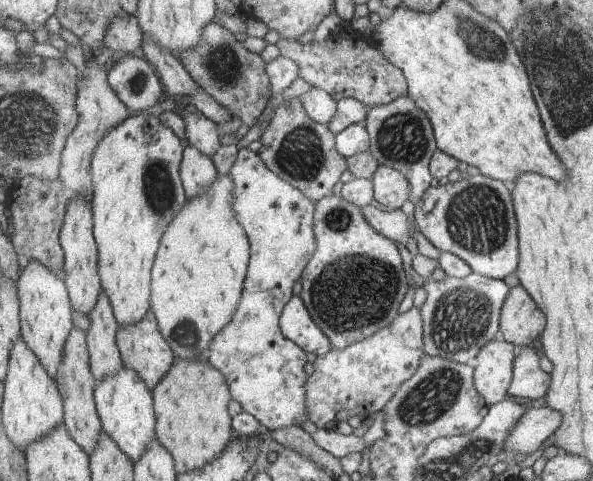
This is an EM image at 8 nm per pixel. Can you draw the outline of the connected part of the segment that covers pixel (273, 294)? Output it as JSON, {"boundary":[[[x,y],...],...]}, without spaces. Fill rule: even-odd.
{"boundary":[[[244,148],[239,151],[230,173],[236,182],[236,198],[232,206],[236,208],[240,224],[243,224],[251,239],[251,264],[244,282],[243,297],[240,300],[234,320],[222,332],[218,333],[208,352],[208,360],[216,370],[220,370],[228,380],[233,400],[240,402],[243,410],[250,412],[261,424],[273,433],[293,426],[300,426],[311,420],[307,402],[306,363],[307,352],[303,347],[289,339],[281,326],[284,307],[292,300],[294,282],[301,280],[304,270],[316,252],[315,208],[316,203],[298,190],[292,183],[272,172],[259,152]]]}

